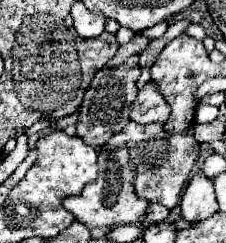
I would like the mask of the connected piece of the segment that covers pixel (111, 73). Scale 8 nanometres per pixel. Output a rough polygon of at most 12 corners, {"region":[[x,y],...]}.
{"region":[[139,54],[95,72],[77,136],[97,148],[129,122]]}

